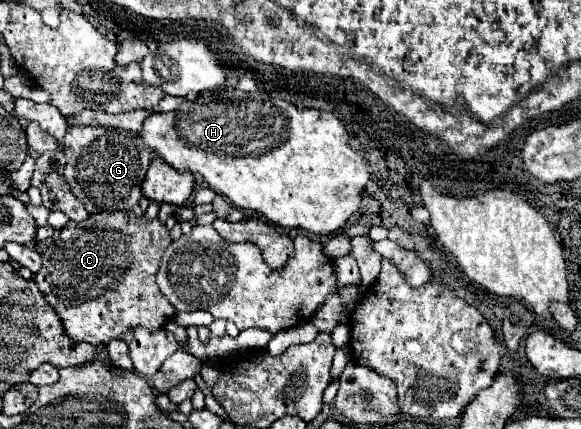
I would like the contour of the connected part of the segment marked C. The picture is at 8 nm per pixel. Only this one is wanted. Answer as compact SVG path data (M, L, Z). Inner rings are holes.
M104 212L84 222L68 222L60 230L60 236L44 250L44 264L34 274L34 282L60 316L68 338L88 344L108 344L108 340L130 342L134 328L142 326L154 332L156 328L164 328L176 312L156 284L160 256L170 242L172 238L160 220L148 222L146 218L136 218L134 212L130 216L126 212Z

